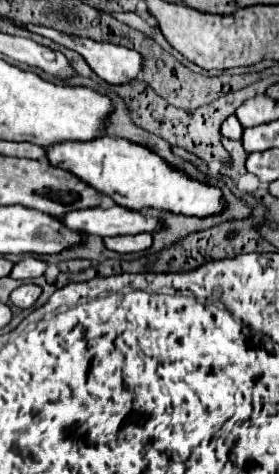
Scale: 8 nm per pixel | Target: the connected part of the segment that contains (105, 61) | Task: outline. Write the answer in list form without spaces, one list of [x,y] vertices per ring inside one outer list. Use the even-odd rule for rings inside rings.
[[[18,23],[18,25],[32,33],[48,37],[62,47],[74,49],[76,53],[80,53],[86,59],[90,69],[100,79],[104,79],[112,85],[128,83],[128,81],[136,79],[142,71],[142,57],[134,49],[126,49],[122,45],[112,45],[112,43],[98,43],[98,41],[82,39],[82,37],[72,39],[66,33],[60,33],[56,29],[42,27],[42,25],[22,25],[22,23]]]

